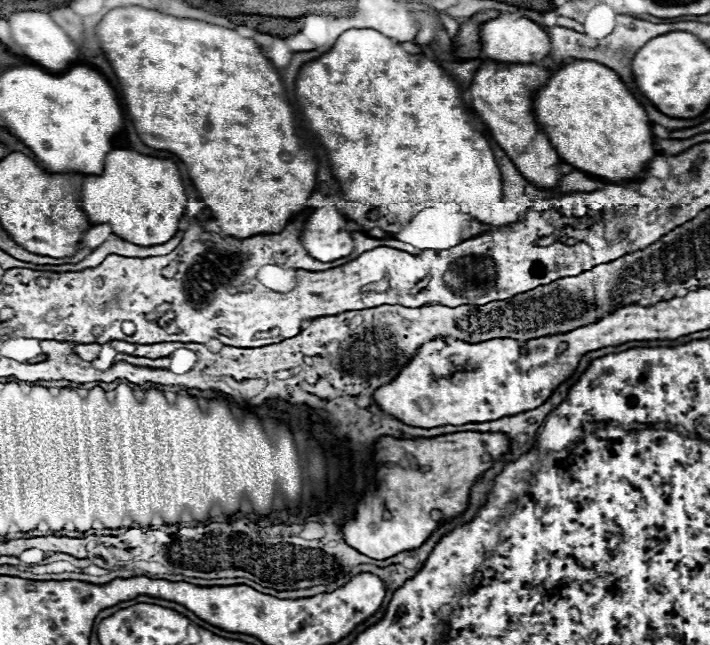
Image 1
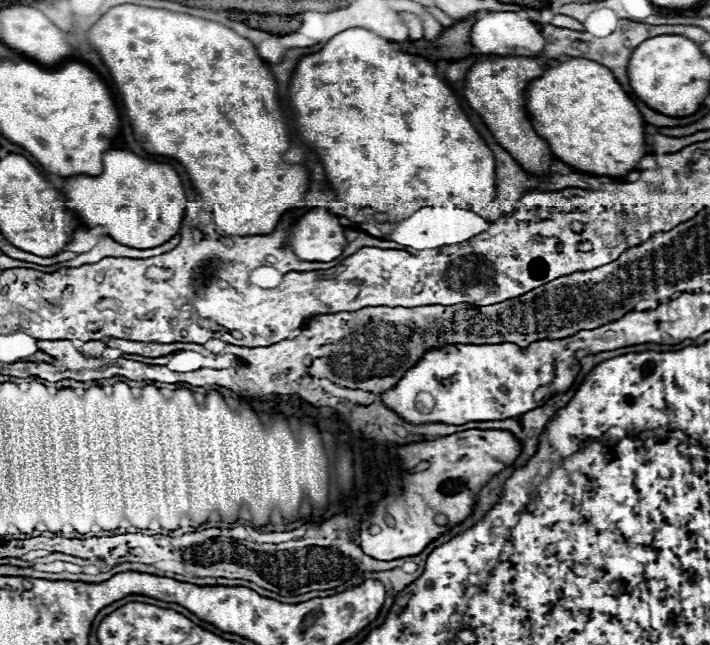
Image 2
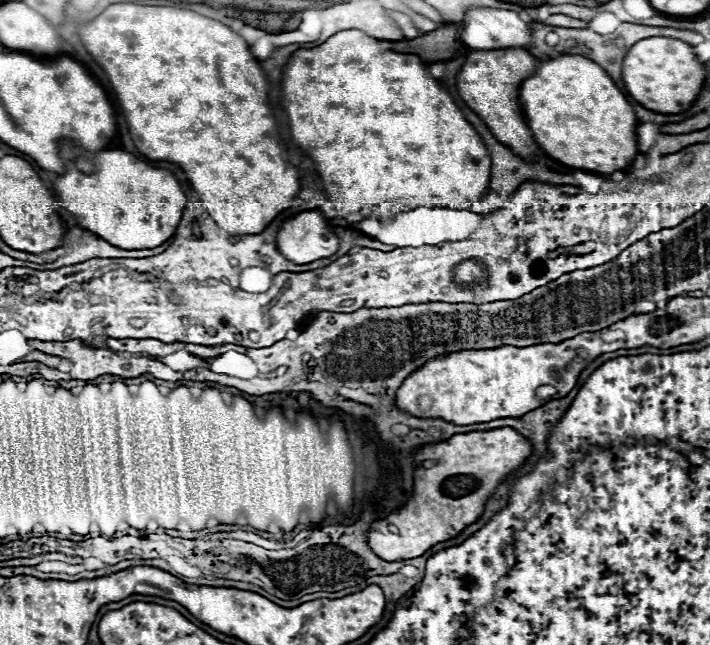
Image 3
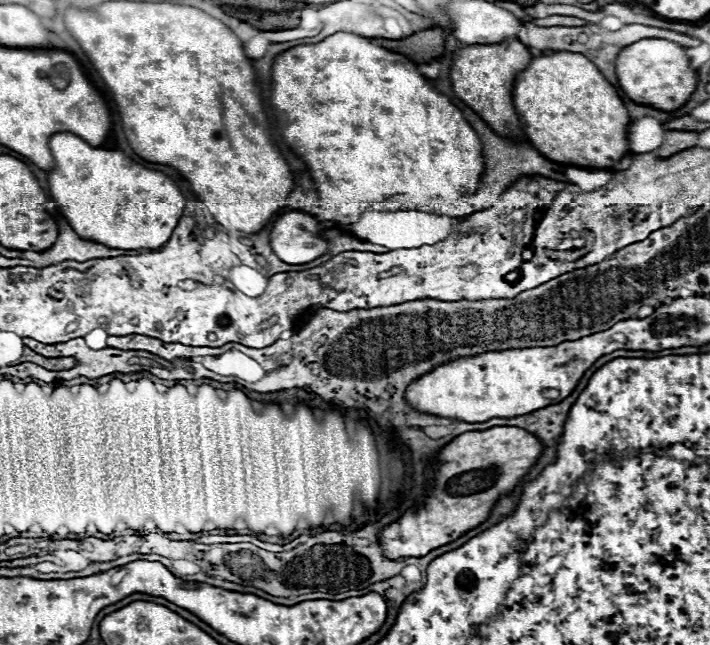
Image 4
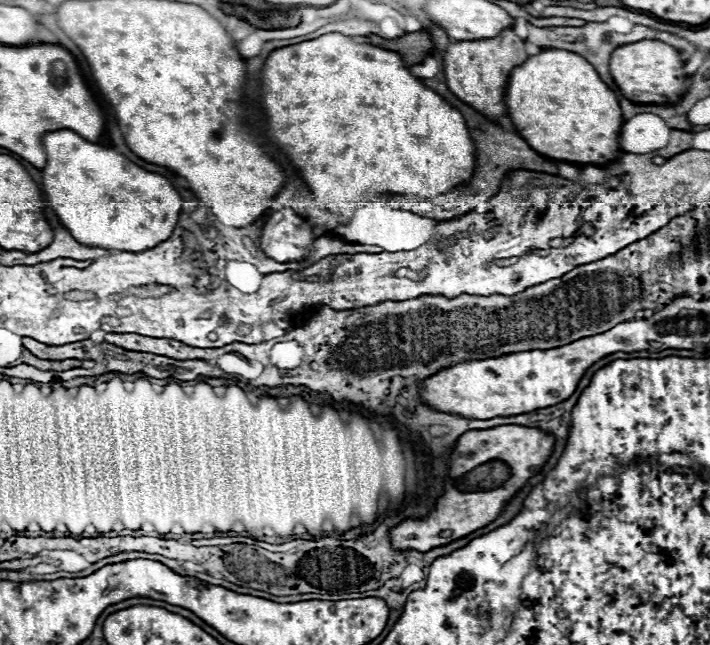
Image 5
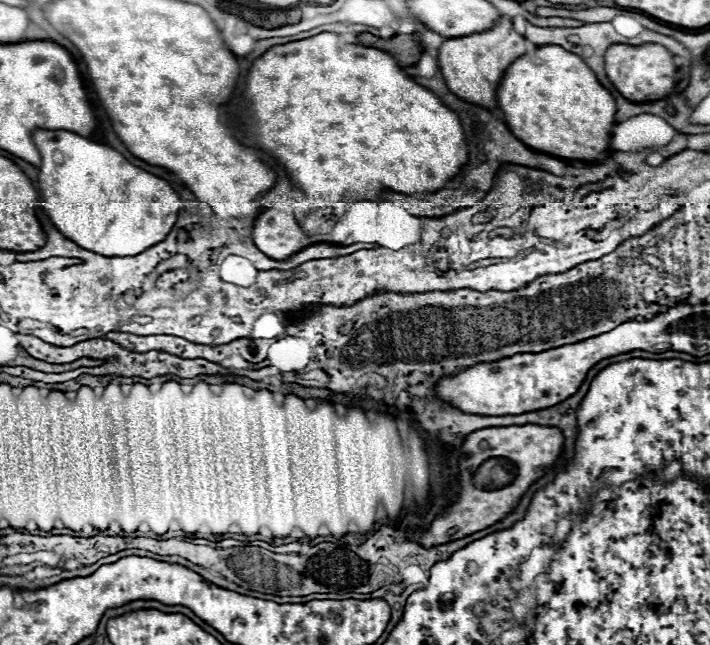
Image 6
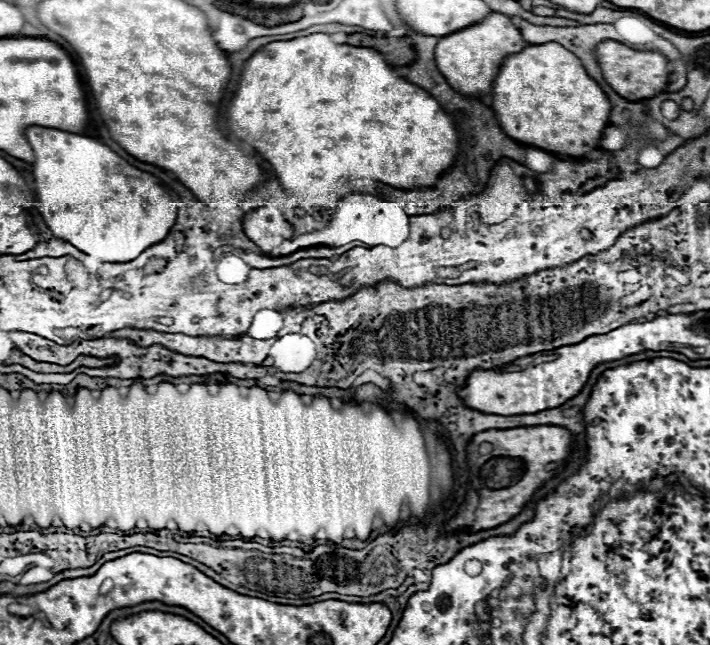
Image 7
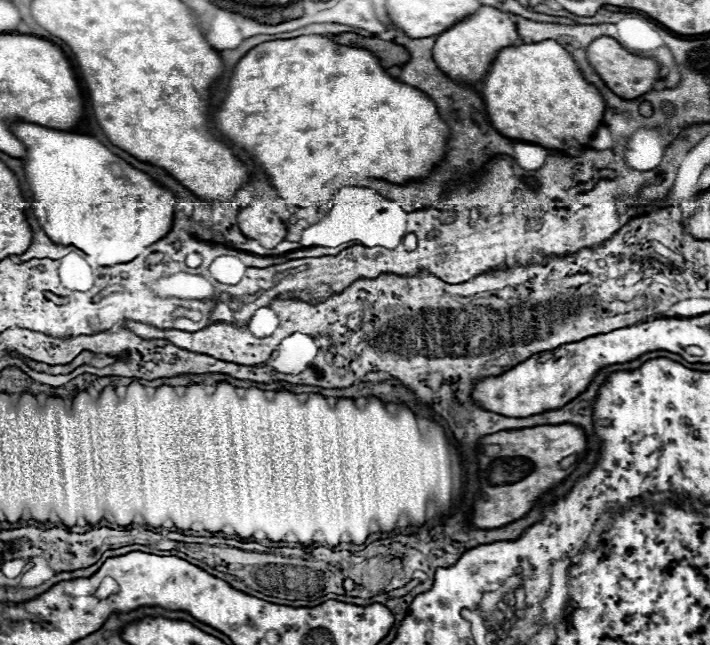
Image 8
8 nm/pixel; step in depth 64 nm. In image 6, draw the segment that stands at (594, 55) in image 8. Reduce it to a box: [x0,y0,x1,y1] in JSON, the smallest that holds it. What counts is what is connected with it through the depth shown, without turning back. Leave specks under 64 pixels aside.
[606,44,678,102]

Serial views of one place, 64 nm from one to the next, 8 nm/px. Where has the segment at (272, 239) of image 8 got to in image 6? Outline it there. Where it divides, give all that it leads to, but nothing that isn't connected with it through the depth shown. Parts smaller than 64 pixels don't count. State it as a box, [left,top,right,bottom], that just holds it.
[252,208,306,260]

